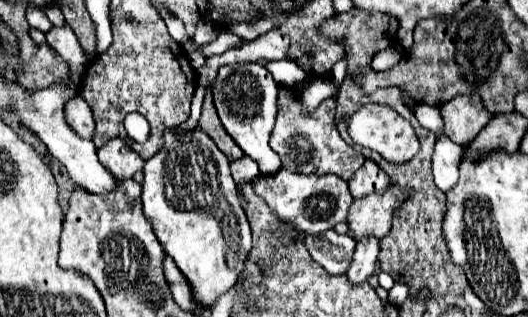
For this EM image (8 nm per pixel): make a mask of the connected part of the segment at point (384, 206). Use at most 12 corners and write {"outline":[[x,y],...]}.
{"outline":[[389,187],[355,199],[347,225],[355,241],[383,239],[405,191]]}

